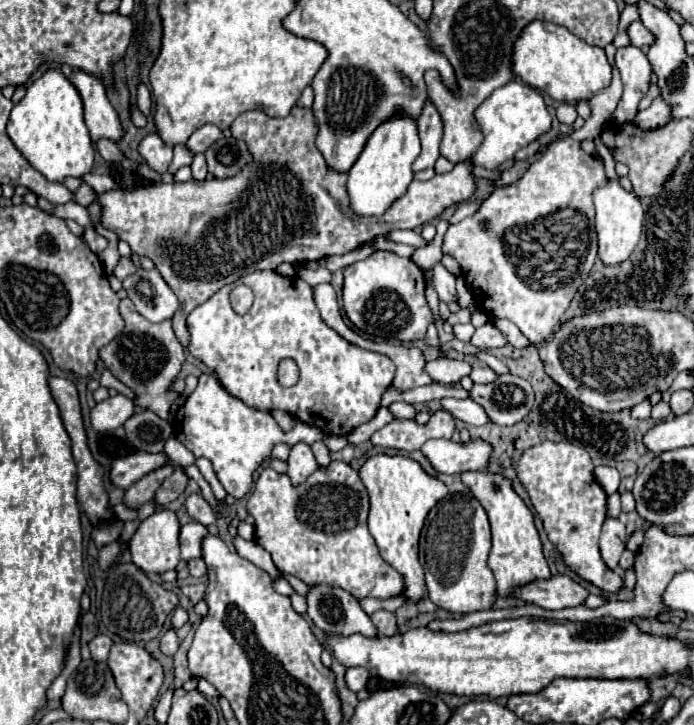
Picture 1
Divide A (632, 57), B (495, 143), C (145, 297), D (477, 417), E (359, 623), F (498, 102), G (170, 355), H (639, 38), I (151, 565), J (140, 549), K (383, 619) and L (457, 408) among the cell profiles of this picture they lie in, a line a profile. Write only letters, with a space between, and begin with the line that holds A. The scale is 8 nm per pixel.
A
B F
C
D L
E
G
H
I J
K

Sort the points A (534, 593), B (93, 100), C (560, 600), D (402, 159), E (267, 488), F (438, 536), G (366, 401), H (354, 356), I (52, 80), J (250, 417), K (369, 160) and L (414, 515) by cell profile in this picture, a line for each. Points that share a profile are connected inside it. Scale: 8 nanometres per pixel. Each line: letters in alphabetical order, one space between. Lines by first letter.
A C
B
D K
E
F
G H
I
J
L

